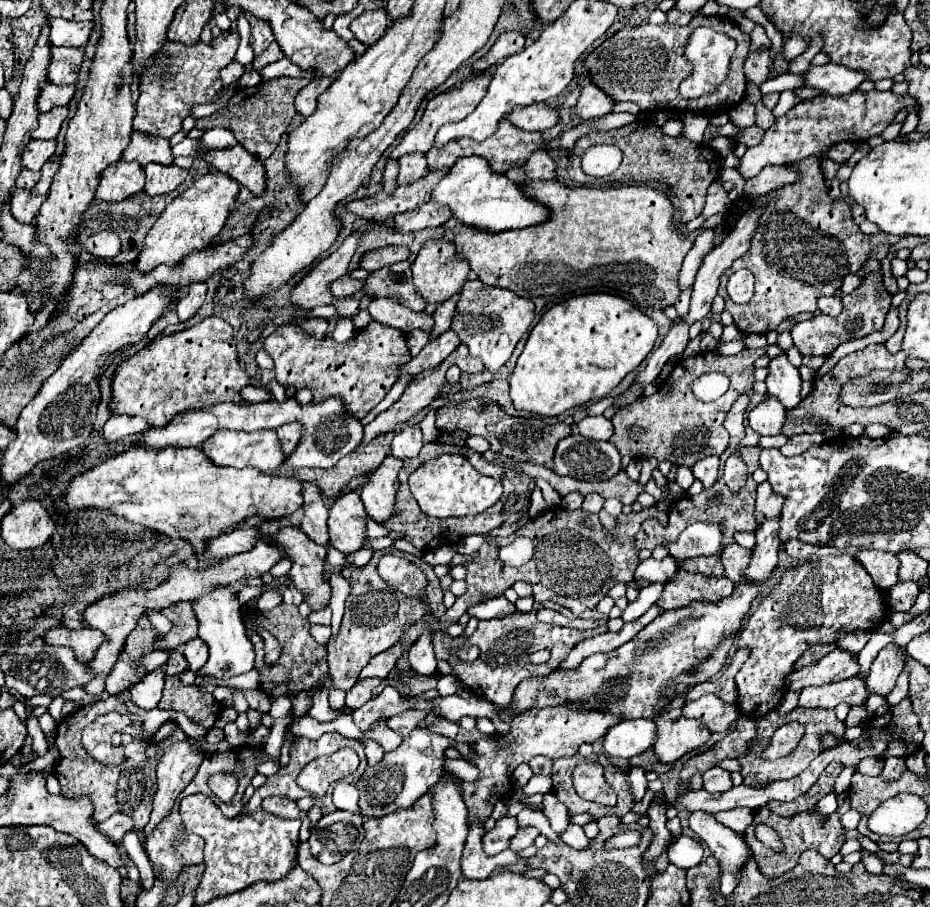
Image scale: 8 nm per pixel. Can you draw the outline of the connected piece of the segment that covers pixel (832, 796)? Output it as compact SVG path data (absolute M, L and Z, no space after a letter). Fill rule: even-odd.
M832 791L819 800L817 810L821 814L830 815L836 811L837 806L837 794Z

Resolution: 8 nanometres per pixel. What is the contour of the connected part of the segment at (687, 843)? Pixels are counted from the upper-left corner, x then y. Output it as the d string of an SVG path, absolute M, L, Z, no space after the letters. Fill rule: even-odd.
M680 834L668 846L666 854L668 854L668 860L674 866L678 866L682 870L688 870L688 868L700 864L700 860L702 860L702 844L698 840L694 840L692 836Z

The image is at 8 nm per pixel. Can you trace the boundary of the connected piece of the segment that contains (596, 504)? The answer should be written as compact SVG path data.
M588 494L584 498L584 504L582 504L582 510L588 512L588 514L598 514L602 510L602 504L604 504L604 498L596 496L596 494Z

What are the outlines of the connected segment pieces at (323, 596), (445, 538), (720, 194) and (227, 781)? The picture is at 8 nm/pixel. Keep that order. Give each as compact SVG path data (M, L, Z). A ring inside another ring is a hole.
M284 524L284 526L280 526L280 528L276 530L276 534L266 534L262 528L258 528L258 538L272 542L274 546L278 546L278 550L282 550L282 552L286 554L286 558L292 562L292 568L290 568L290 572L288 572L288 578L292 580L292 586L304 594L304 602L306 602L314 612L318 612L318 610L322 610L322 608L326 608L326 606L330 604L332 588L330 588L330 584L328 584L328 580L326 580L326 576L324 576L324 570L322 570L324 558L326 558L326 548L324 548L324 546L312 542L312 540L310 540L298 526L294 526L294 524Z
M428 442L416 458L404 460L404 466L402 466L402 470L400 470L400 474L398 474L400 490L398 490L398 494L396 494L396 504L394 504L396 514L394 514L394 518L390 518L390 520L384 524L386 530L402 534L404 540L408 540L410 544L414 544L414 546L416 546L418 550L422 550L422 552L424 552L424 550L436 550L436 548L440 548L440 546L454 546L454 544L458 544L460 540L464 540L466 536L470 536L470 534L484 534L484 532L496 528L496 516L498 516L498 514L492 514L490 510L484 510L482 514L476 514L476 516L462 516L462 518L432 518L432 516L424 516L424 514L422 514L422 510L420 510L416 498L412 498L412 492L410 492L410 488L408 488L408 476L410 476L422 462L426 462L426 460L445 453L461 453L472 462L472 450L468 450L466 447Z
M714 182L714 184L708 188L708 200L706 200L706 206L704 206L704 210L702 210L700 216L710 218L710 216L716 214L716 212L724 212L726 206L728 206L728 194L726 194L726 190L722 188L720 182Z
M214 774L210 778L210 788L220 800L230 800L236 792L236 778L232 774Z

